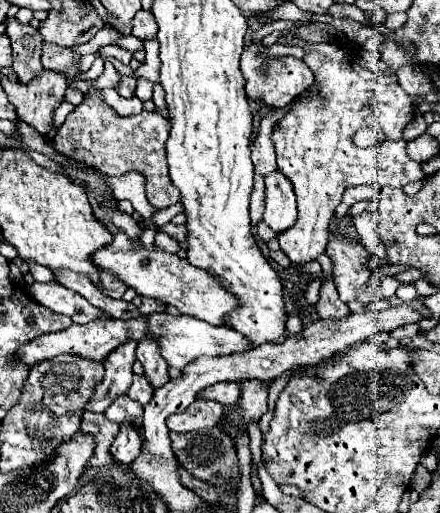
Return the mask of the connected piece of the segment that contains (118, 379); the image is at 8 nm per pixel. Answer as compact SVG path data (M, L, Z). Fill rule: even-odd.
M127 341L119 345L115 351L111 351L111 355L107 355L107 359L103 361L105 377L97 385L91 401L87 403L85 407L87 411L97 411L97 409L105 411L117 395L127 393L127 387L131 385L131 377L133 377L131 367L135 363L135 349L137 343Z

